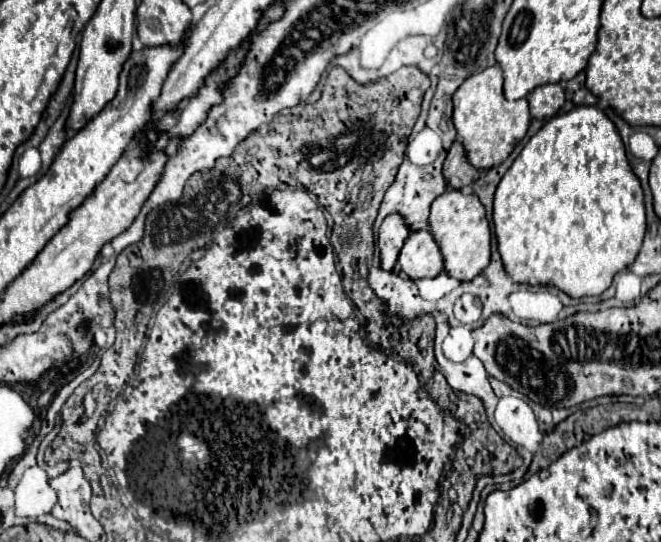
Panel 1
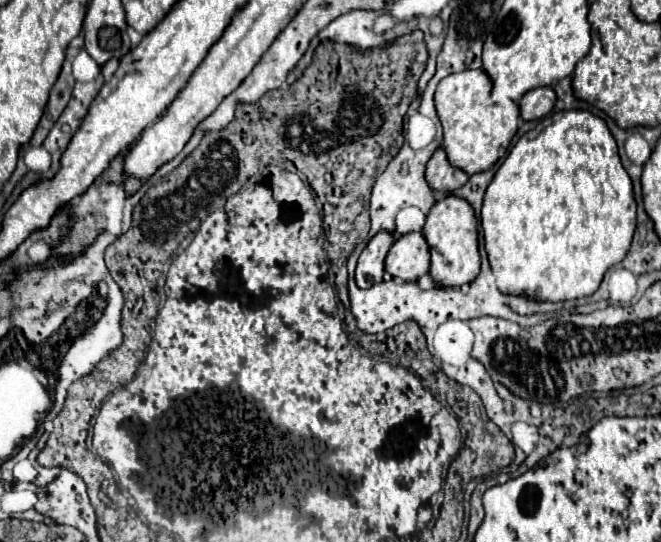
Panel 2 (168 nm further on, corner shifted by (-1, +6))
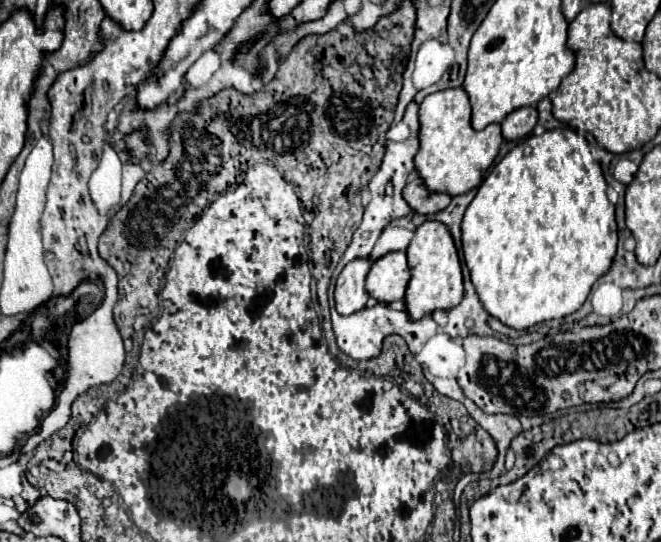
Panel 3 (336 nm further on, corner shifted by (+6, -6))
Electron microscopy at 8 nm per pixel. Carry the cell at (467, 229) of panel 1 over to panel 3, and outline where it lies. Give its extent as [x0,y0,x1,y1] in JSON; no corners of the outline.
[405,220,463,320]

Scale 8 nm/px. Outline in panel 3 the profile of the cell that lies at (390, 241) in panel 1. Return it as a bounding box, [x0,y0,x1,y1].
[335,258,371,316]

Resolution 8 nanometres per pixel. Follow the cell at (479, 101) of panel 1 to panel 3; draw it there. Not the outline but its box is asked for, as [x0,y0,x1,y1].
[413,88,503,196]

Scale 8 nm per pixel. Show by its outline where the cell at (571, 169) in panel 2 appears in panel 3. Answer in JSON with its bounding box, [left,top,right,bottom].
[461,128,615,330]

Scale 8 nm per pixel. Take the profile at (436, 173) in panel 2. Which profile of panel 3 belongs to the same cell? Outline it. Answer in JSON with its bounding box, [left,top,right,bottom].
[405,178,451,214]

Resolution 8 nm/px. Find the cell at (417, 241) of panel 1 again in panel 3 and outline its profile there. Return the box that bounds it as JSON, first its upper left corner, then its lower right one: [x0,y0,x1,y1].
[365,252,409,304]

